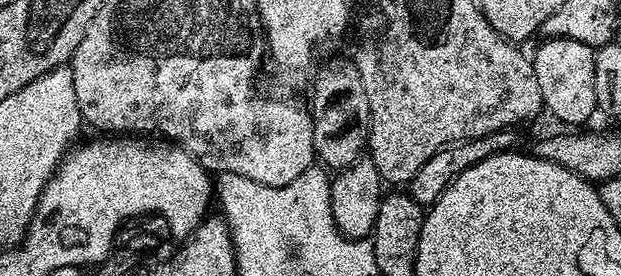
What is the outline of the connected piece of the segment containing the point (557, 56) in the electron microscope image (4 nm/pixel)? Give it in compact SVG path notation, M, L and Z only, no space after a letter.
M547 39L539 42L539 47L532 54L534 72L536 73L536 85L538 86L537 98L559 119L562 123L578 123L574 125L586 125L593 115L596 115L596 61L594 60L595 48L588 45L580 45L580 41L571 39Z

